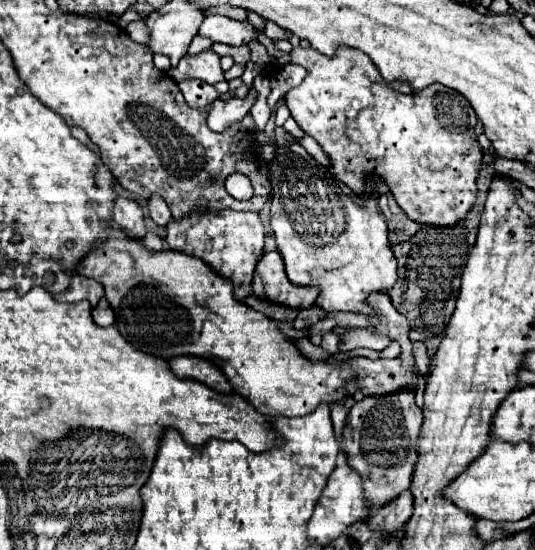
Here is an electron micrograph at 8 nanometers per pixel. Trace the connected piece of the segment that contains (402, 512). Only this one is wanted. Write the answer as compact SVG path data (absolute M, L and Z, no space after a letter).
M405 491L389 505L377 509L369 517L369 523L373 523L373 527L381 527L381 531L397 531L397 527L403 527L409 517L411 517L411 493Z

